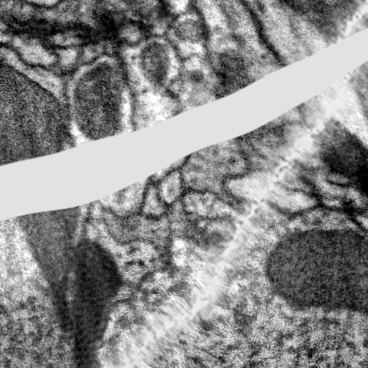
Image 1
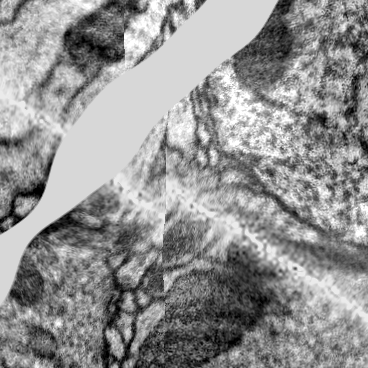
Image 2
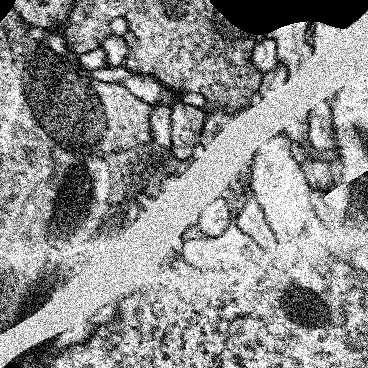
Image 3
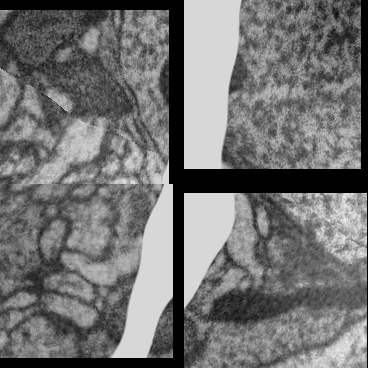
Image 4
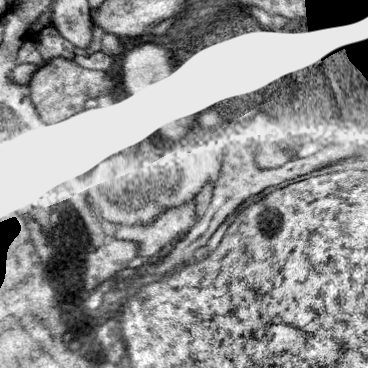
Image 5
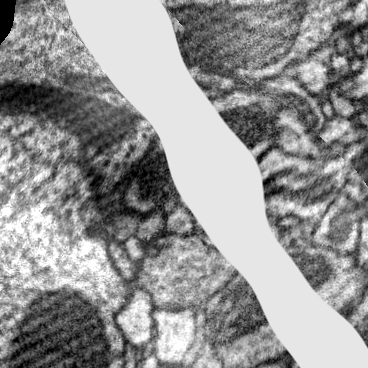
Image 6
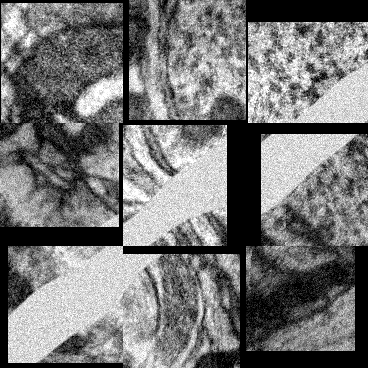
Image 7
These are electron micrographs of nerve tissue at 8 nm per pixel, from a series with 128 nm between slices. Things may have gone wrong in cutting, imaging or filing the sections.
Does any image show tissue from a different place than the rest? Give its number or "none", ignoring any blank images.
none

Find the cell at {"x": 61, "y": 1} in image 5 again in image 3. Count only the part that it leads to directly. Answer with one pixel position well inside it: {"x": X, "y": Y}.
{"x": 279, "y": 185}

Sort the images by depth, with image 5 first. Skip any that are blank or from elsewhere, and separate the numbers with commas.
5, 7, 4, 3, 2, 1, 6

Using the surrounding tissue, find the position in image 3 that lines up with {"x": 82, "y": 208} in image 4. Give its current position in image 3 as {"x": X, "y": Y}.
{"x": 179, "y": 121}

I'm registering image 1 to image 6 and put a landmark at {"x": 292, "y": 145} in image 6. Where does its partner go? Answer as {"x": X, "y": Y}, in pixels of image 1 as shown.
{"x": 122, "y": 108}

